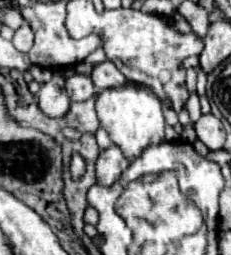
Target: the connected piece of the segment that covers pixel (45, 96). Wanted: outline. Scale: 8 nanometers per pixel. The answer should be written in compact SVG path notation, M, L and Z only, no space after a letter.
M54 73L52 79L42 85L38 93L38 105L48 117L54 117L54 119L60 119L68 113L70 97L64 89L64 75Z

